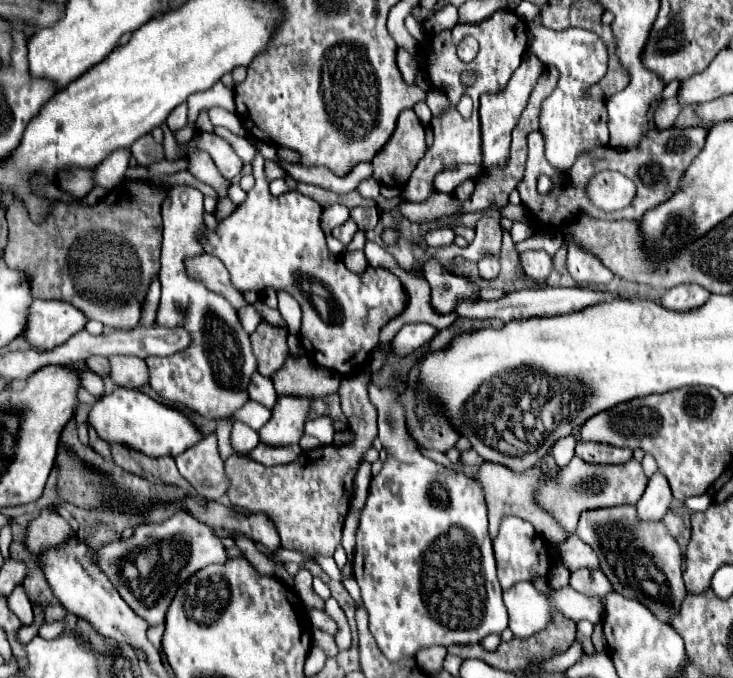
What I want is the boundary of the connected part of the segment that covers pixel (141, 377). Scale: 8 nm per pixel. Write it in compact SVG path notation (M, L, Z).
M114 356L110 360L110 376L118 386L142 388L150 382L146 362L132 356Z

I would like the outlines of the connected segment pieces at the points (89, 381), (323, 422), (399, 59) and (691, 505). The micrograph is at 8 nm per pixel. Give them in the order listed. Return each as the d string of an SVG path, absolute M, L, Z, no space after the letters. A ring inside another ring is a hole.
M84 371L80 374L80 385L94 396L100 396L105 393L105 385L102 378L91 371ZM83 378L86 386L81 385L81 379L83 380Z
M322 416L322 418L316 418L316 420L308 420L304 432L308 436L316 436L322 444L332 444L334 426L332 426L332 420L328 416Z
M398 48L398 52L396 52L396 64L398 64L398 70L402 72L402 78L404 78L408 84L414 84L414 76L416 76L416 72L418 72L418 66L416 66L414 58L412 58L406 50Z
M708 494L692 496L684 502L685 506L693 512L705 511L712 503L712 497Z

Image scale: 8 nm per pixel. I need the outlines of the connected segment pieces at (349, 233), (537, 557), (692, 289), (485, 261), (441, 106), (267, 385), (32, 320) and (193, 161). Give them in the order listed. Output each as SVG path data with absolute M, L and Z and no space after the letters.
M350 218L350 220L346 220L340 228L332 230L332 236L336 236L336 238L338 238L340 242L344 242L344 244L350 244L352 236L356 234L356 230L358 230L358 226L356 226L356 222Z
M504 516L500 520L500 530L498 536L492 540L494 544L494 556L496 556L496 566L498 566L498 580L502 590L508 590L510 586L514 586L516 582L524 582L524 580L532 580L534 576L546 576L552 564L552 556L548 554L546 542L542 536L536 534L536 530L532 528L532 524L512 518L512 516Z
M680 284L676 288L670 288L662 296L660 304L666 310L688 312L688 310L694 310L694 308L700 308L702 304L706 304L708 296L710 296L710 292L704 288L698 288L696 284Z
M482 256L478 260L478 268L480 268L482 278L495 278L500 272L498 258L494 258L494 256Z
M432 88L432 90L428 92L426 104L428 104L428 108L432 110L432 114L444 114L444 112L448 110L448 106L450 106L446 94L442 94L442 90L438 90L438 88Z
M256 374L252 376L252 384L248 386L248 392L250 392L250 398L254 402L260 402L264 404L268 410L274 408L276 400L278 400L278 394L274 390L274 384L272 384L272 378L266 378L262 374Z
M34 300L24 336L36 348L56 348L86 328L88 318L68 302Z
M194 152L192 156L188 156L188 162L190 162L188 172L192 172L198 180L210 184L218 192L218 198L228 196L230 182L218 172L218 168L216 168L216 164L212 164L210 156L204 156L204 152Z

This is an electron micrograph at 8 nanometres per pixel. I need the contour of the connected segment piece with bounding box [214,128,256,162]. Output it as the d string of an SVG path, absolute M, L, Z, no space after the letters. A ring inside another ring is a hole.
M216 128L214 130L218 136L224 136L224 138L228 138L228 142L234 146L234 150L236 150L236 154L244 160L244 162L252 162L254 160L254 156L256 156L256 150L254 150L254 146L250 146L244 138L240 138L240 136L234 136L230 130L226 130L226 128Z

